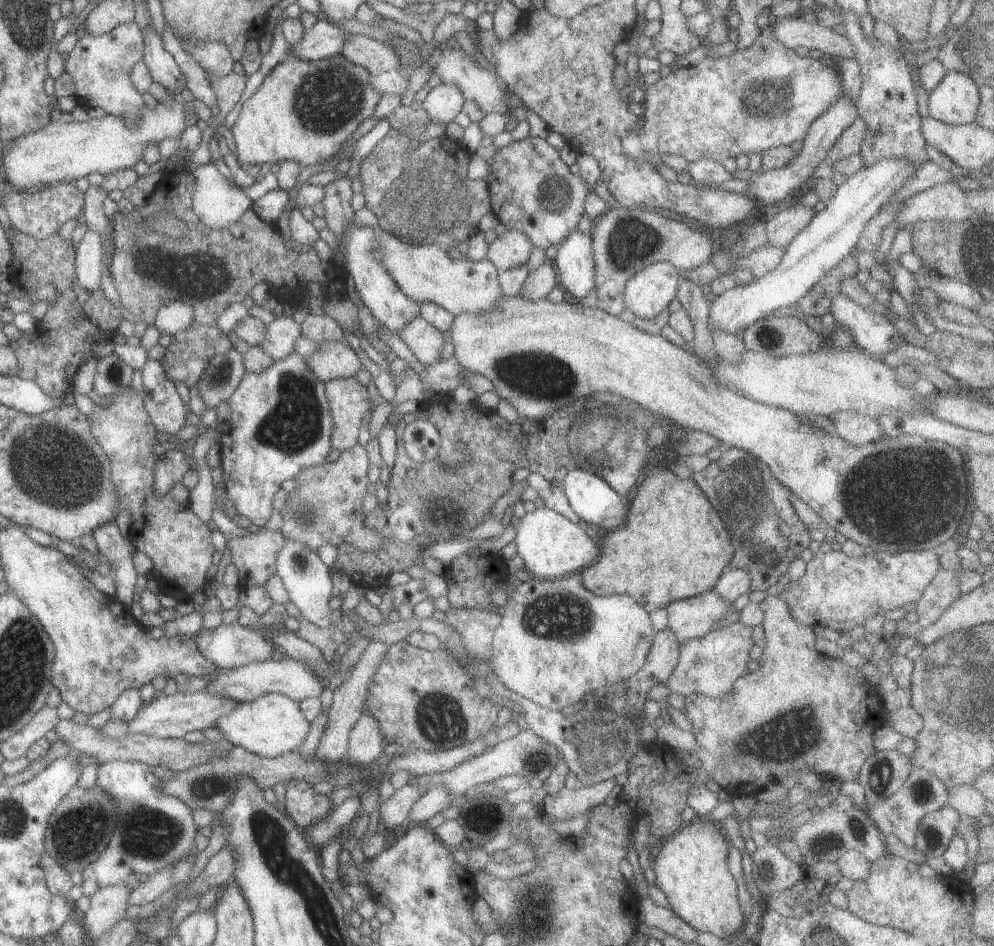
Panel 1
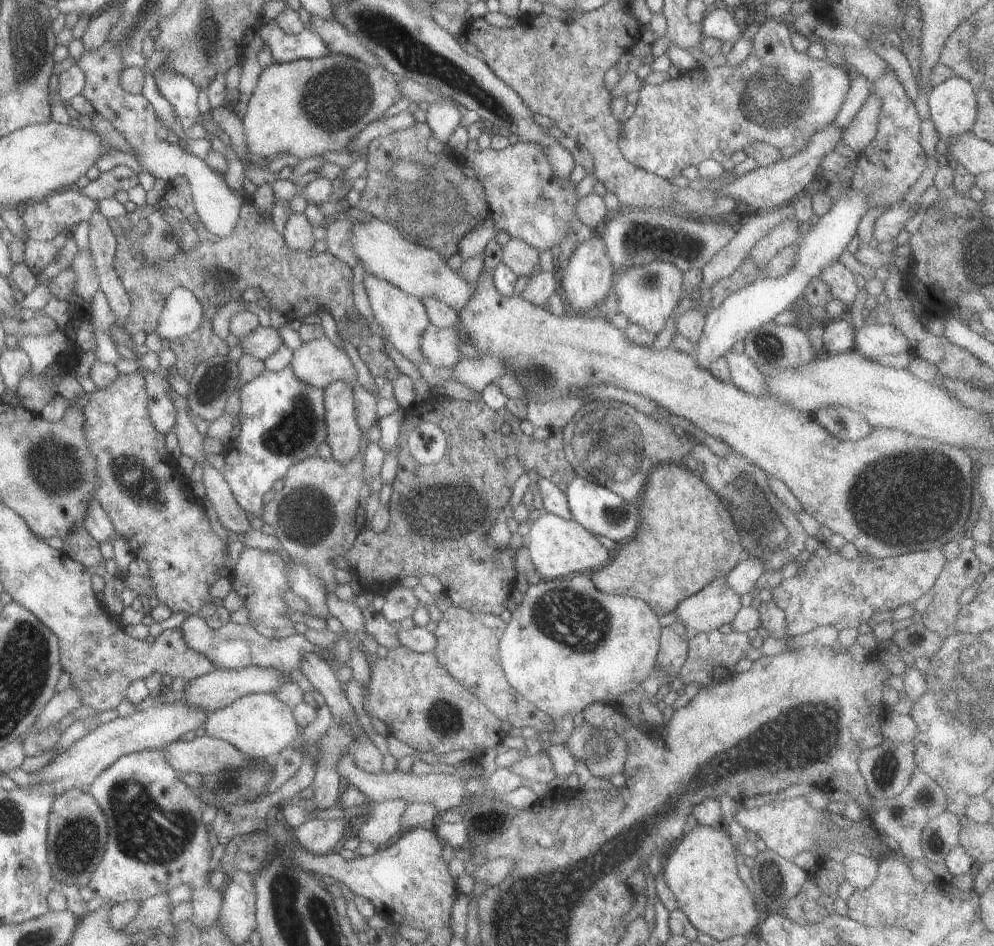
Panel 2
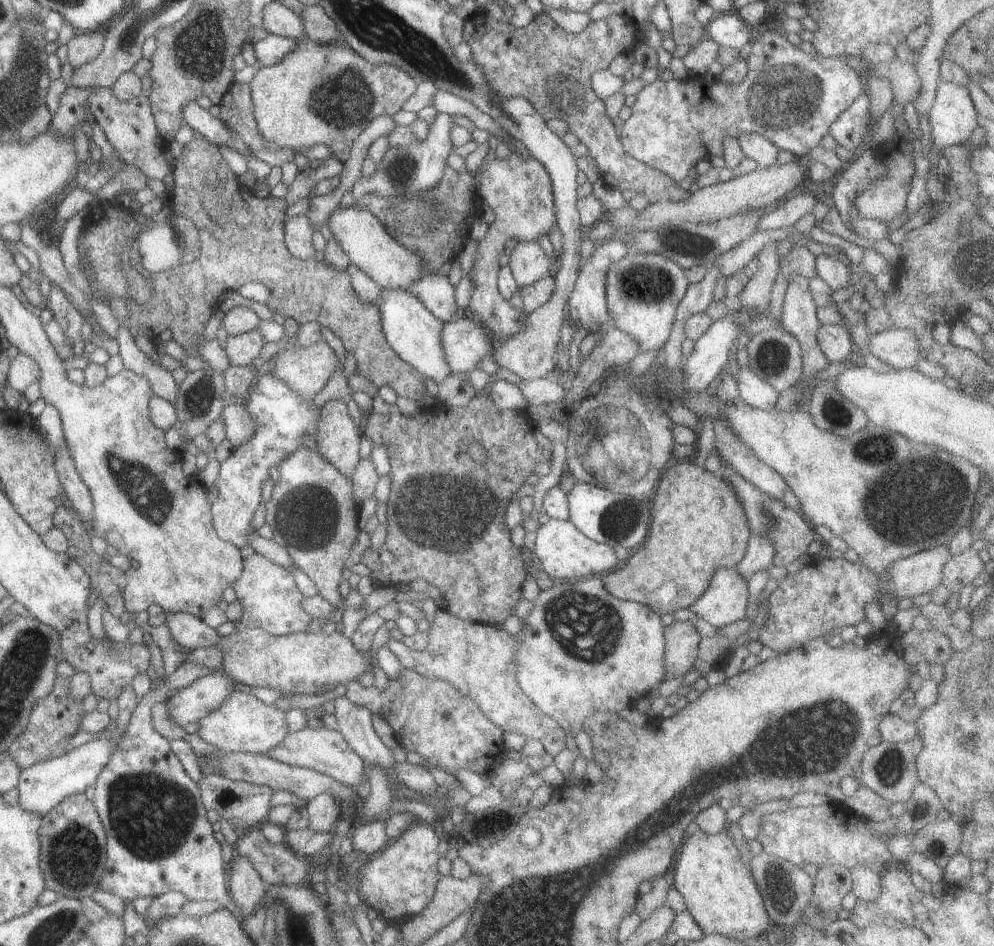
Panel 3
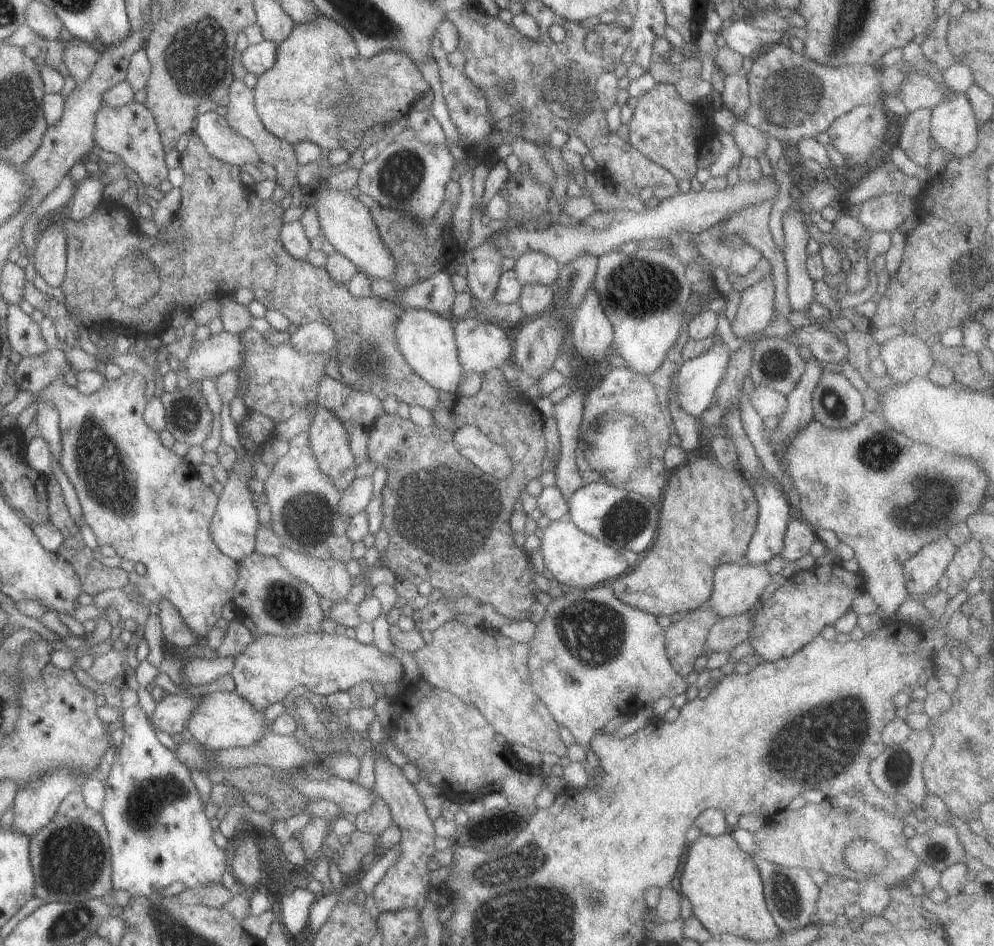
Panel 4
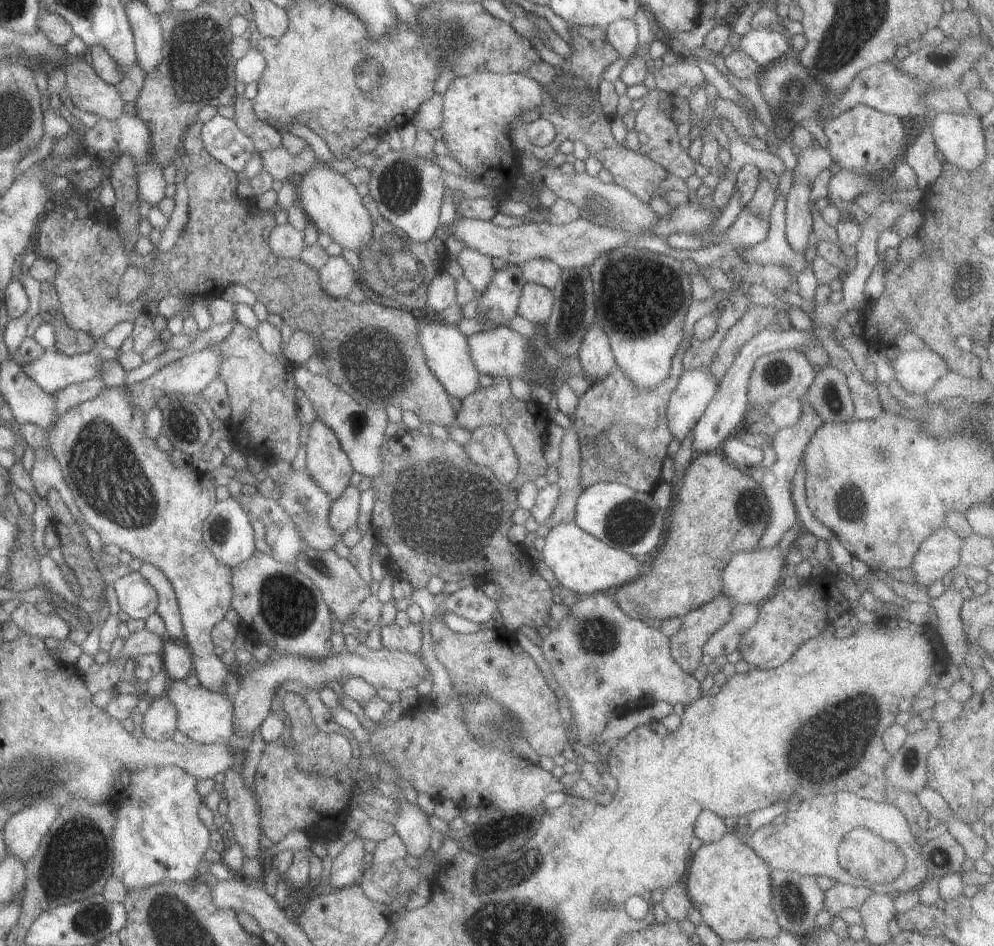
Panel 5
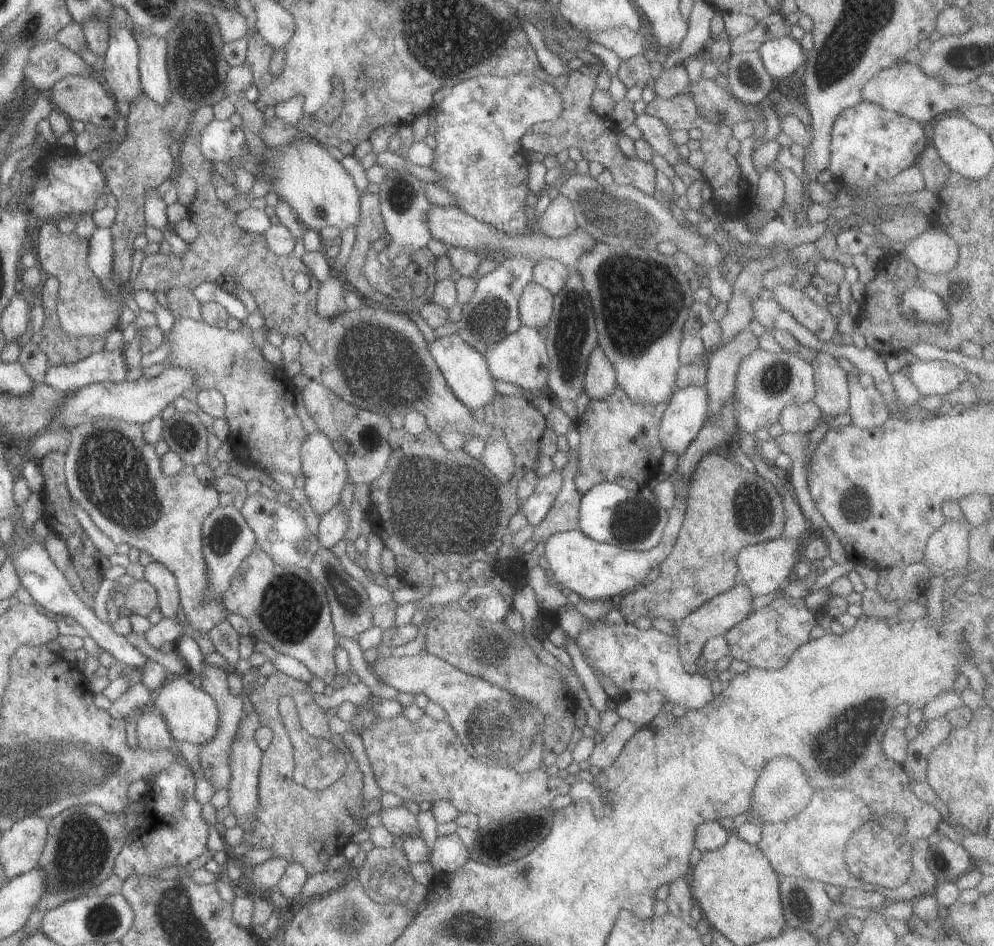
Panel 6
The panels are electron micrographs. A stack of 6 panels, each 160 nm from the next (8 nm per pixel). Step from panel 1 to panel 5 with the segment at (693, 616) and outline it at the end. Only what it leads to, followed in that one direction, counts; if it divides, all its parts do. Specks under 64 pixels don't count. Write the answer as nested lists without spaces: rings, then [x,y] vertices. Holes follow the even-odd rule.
[[[776,545],[762,549],[753,549],[747,552],[734,554],[722,568],[720,577],[722,582],[721,594],[735,603],[760,604],[771,596],[779,587],[781,577],[784,575],[785,558]]]

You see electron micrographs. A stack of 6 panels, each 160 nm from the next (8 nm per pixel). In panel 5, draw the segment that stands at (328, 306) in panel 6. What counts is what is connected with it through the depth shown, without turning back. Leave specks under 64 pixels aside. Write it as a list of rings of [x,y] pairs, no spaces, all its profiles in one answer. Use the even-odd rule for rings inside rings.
[[[340,255],[330,256],[319,268],[318,274],[321,290],[333,298],[346,298],[359,280],[349,262]]]

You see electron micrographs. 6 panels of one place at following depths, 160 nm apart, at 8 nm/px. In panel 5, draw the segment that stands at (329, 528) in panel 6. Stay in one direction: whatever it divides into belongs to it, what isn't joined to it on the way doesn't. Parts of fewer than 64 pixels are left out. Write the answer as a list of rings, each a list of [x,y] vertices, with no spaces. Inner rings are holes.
[[[348,486],[332,502],[328,520],[333,532],[341,535],[347,528],[356,525],[359,510],[360,494],[355,486]]]

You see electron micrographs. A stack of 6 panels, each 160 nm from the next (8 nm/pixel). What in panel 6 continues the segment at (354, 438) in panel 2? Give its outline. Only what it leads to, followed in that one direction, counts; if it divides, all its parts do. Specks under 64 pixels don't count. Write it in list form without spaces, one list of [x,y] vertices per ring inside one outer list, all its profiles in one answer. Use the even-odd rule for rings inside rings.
[[[317,430],[306,435],[300,444],[300,474],[303,475],[303,486],[296,494],[309,504],[311,510],[320,517],[339,501],[339,492],[348,480],[343,459],[333,450],[330,438]]]

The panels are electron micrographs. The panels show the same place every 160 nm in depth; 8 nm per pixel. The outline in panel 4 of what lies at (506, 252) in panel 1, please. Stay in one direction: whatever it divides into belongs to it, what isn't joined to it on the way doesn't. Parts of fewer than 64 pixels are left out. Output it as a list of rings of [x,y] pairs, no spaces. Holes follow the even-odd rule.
[[[527,251],[514,260],[512,269],[521,285],[539,283],[553,287],[558,277],[559,265],[550,256]]]

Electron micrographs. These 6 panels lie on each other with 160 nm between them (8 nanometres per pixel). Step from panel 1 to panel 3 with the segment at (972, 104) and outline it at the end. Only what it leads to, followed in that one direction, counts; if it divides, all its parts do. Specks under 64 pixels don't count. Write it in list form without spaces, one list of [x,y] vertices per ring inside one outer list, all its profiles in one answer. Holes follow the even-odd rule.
[[[939,82],[934,92],[931,108],[928,110],[928,123],[931,126],[929,138],[932,146],[929,151],[939,154],[939,151],[953,145],[961,145],[966,142],[971,131],[978,126],[976,123],[976,112],[972,105],[969,92],[966,87],[956,85],[952,82]]]

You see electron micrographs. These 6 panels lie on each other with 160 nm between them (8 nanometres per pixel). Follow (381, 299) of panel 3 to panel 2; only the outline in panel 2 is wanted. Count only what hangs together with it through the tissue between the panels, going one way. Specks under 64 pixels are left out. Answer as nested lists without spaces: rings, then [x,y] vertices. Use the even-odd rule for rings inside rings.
[[[364,273],[362,283],[372,312],[372,318],[381,327],[382,338],[385,342],[391,344],[409,362],[423,363],[424,358],[419,348],[419,339],[430,322],[422,302],[417,297],[405,294],[396,286],[384,280],[379,280],[369,273]]]

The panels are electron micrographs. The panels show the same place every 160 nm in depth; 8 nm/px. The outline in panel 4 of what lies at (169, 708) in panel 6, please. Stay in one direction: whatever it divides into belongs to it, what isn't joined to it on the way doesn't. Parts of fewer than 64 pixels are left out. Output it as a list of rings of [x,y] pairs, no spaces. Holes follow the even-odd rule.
[[[234,690],[213,691],[198,700],[190,717],[187,717],[184,728],[191,734],[191,740],[197,741],[203,748],[211,751],[246,747],[269,731],[262,713],[251,708],[251,705]]]

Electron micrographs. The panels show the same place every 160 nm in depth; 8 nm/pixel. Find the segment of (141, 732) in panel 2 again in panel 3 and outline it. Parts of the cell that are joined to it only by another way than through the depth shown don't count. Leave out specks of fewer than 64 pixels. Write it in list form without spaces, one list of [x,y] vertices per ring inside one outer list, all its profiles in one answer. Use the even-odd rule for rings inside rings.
[[[105,728],[101,731],[101,736],[93,741],[81,744],[58,757],[39,761],[34,765],[21,769],[15,786],[18,792],[16,805],[25,812],[35,813],[42,817],[66,796],[81,793],[88,786],[92,786],[96,776],[109,760],[110,754],[121,735],[122,733],[119,730],[109,733]]]

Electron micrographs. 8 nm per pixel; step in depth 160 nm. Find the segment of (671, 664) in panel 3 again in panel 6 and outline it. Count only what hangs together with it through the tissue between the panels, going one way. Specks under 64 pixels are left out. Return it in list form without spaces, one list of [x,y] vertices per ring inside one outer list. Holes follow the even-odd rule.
[[[736,583],[725,592],[710,598],[698,609],[690,612],[686,617],[683,617],[676,623],[677,628],[674,636],[678,642],[678,655],[682,660],[683,670],[686,670],[687,674],[692,675],[696,672],[697,667],[694,662],[700,655],[701,647],[707,639],[716,637],[717,635],[723,635],[729,627],[747,618],[753,612],[752,598],[752,594],[744,587],[744,584]]]

